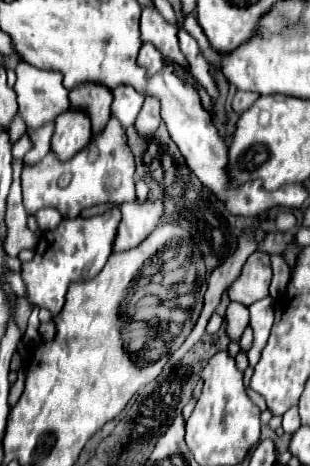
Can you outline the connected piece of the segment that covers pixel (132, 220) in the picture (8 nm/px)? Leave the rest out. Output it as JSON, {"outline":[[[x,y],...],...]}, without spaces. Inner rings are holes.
{"outline":[[[135,201],[121,205],[121,225],[113,241],[113,253],[137,247],[157,225],[163,215],[163,201]]]}

